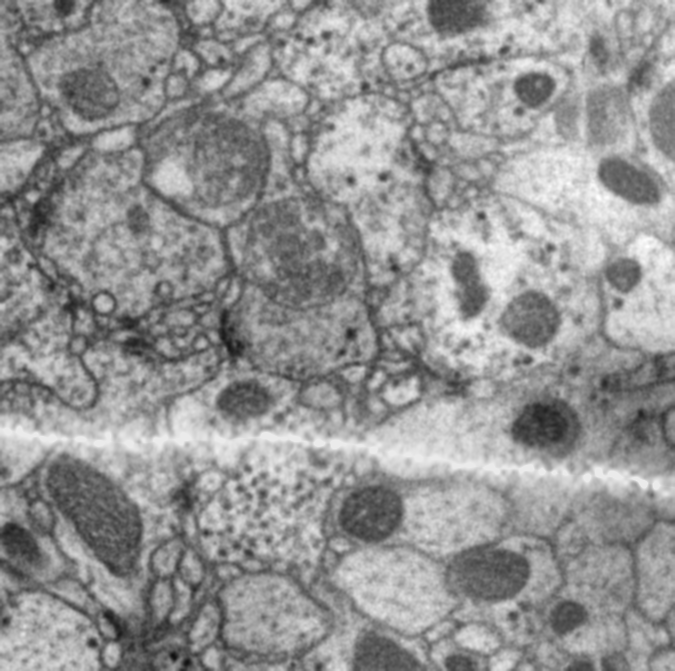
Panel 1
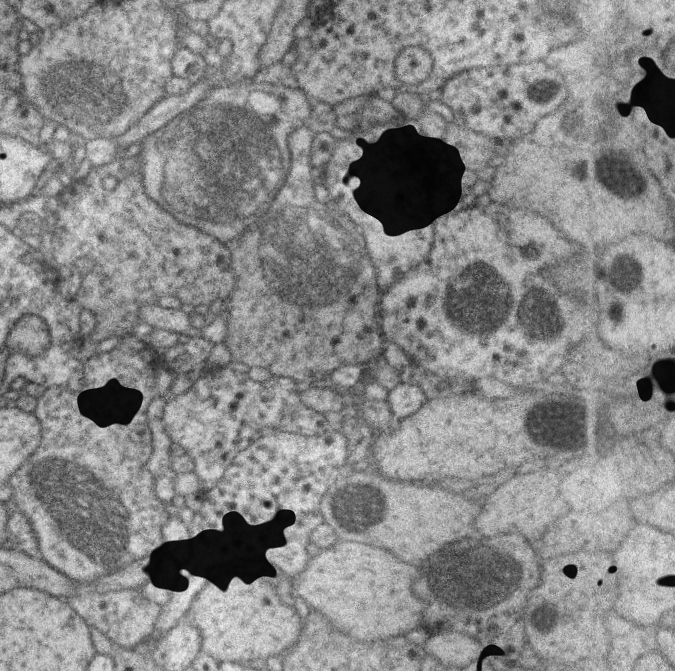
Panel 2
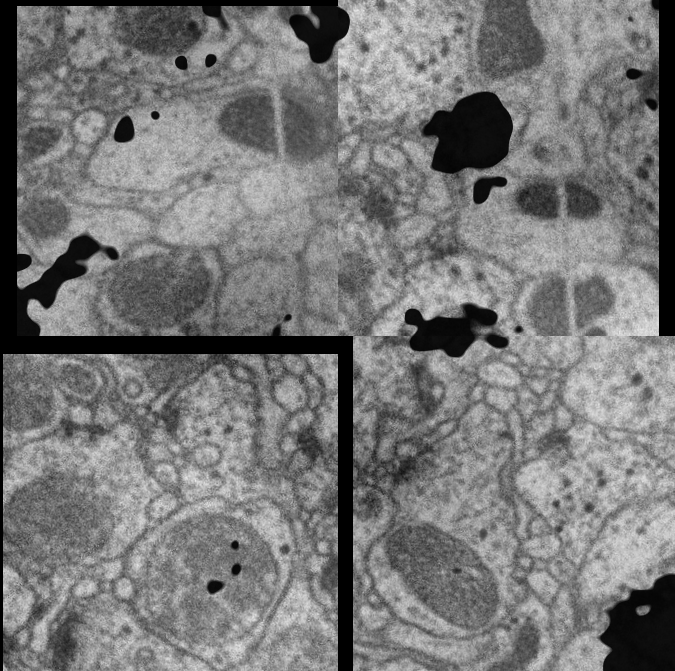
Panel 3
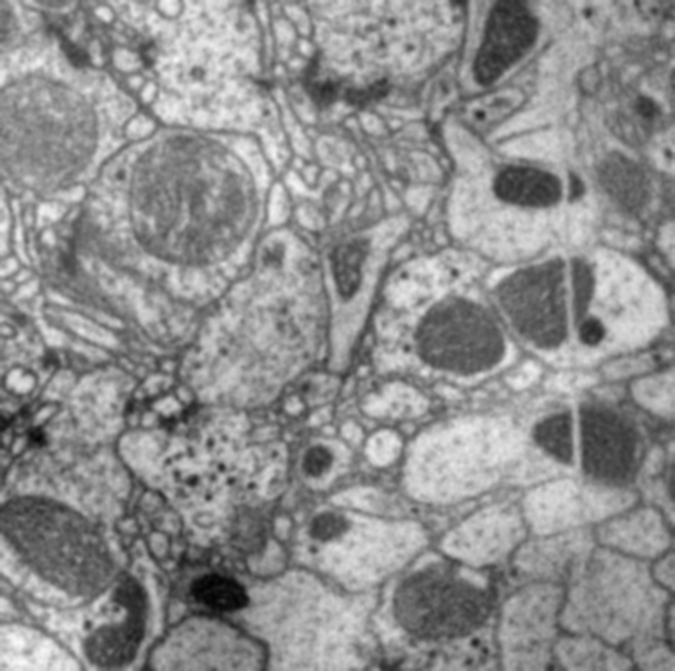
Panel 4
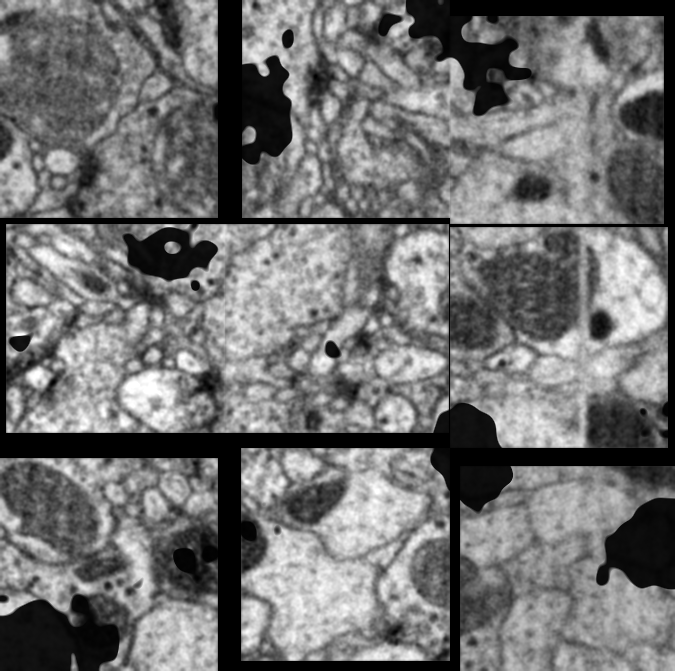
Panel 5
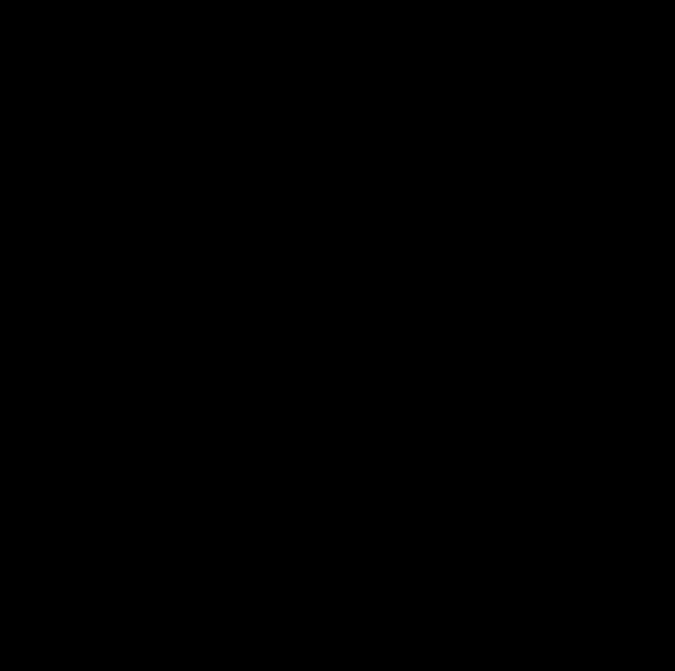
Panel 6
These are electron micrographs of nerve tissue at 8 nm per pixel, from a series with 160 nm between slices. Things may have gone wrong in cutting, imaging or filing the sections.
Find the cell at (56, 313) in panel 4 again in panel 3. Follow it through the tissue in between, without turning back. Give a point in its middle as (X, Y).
(495, 373)

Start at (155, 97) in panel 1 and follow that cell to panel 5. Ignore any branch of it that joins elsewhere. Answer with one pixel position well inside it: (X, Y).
(43, 53)

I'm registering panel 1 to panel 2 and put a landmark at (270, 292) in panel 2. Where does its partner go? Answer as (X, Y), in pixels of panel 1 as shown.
(263, 291)

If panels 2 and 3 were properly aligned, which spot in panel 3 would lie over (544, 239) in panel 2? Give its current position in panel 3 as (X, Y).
(522, 272)

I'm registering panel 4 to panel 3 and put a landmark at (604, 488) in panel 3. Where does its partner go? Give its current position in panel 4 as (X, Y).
(227, 464)

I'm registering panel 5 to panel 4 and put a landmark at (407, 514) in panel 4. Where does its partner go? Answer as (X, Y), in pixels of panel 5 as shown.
(432, 479)

